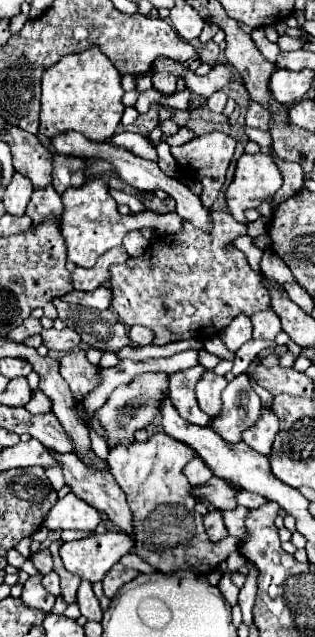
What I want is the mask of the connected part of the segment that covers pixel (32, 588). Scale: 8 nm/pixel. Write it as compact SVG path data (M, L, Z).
M34 575L30 577L26 583L24 583L24 589L22 589L22 601L32 607L32 609L40 609L44 613L50 613L52 607L54 607L54 595L50 595L42 583L40 583L40 575Z

